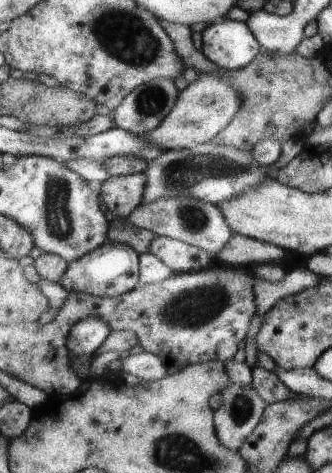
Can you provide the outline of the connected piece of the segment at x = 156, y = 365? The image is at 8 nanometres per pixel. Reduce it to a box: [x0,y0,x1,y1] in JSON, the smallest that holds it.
[121,350,168,382]

